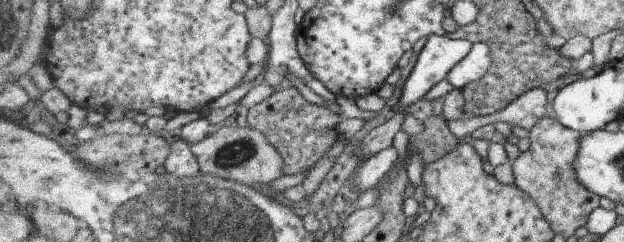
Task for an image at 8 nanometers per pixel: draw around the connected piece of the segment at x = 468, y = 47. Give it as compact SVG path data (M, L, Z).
M433 35L428 38L428 42L423 48L413 72L405 82L403 94L397 106L398 113L392 111L391 115L396 116L404 113L406 108L410 108L410 106L418 104L420 100L426 99L429 92L444 79L448 79L449 74L456 70L463 60L471 54L474 45L467 39L456 40L449 37L449 35Z

